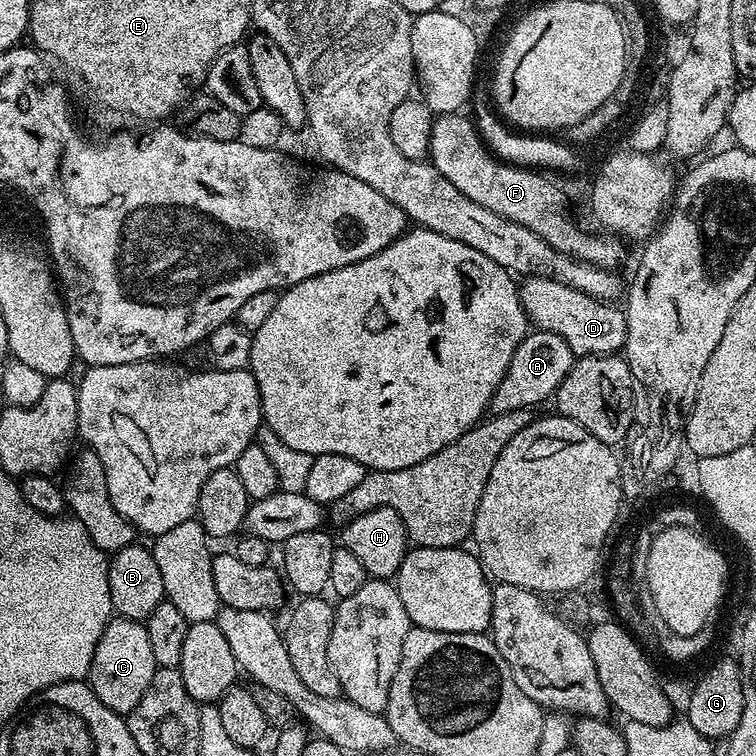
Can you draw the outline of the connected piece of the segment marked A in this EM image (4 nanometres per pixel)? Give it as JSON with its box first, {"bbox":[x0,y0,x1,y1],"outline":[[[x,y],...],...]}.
{"bbox":[490,330,574,414],"outline":[[[539,330],[529,331],[524,341],[514,350],[508,372],[494,390],[490,403],[491,411],[499,414],[519,408],[535,409],[535,404],[542,403],[547,396],[548,399],[555,397],[573,363],[574,354],[561,336]]]}

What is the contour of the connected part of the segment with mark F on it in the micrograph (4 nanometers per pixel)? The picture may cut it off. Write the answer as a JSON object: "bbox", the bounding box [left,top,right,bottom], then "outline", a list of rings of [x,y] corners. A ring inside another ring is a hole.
{"bbox":[428,114,625,272],"outline":[[[440,114],[433,119],[428,155],[431,164],[447,180],[454,182],[454,186],[458,186],[458,190],[462,190],[470,202],[478,202],[478,206],[486,206],[486,210],[494,210],[494,214],[534,230],[534,234],[541,236],[554,250],[565,252],[585,264],[605,268],[608,272],[619,269],[619,264],[624,260],[625,241],[612,234],[591,236],[588,232],[576,232],[576,224],[568,213],[563,190],[551,184],[547,175],[531,167],[519,167],[497,159],[467,115]]]}

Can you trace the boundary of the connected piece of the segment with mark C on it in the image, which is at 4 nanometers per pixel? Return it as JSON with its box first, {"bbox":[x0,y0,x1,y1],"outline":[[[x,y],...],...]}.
{"bbox":[86,618,156,714],"outline":[[[113,618],[98,638],[86,680],[102,706],[110,706],[110,710],[127,714],[134,710],[134,706],[138,706],[138,702],[142,702],[142,694],[146,694],[156,669],[147,627],[139,620]]]}

